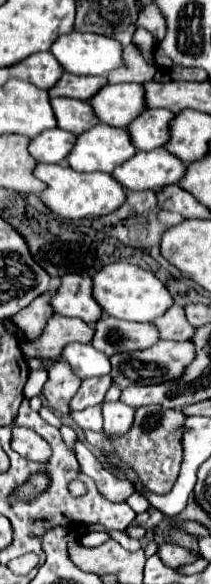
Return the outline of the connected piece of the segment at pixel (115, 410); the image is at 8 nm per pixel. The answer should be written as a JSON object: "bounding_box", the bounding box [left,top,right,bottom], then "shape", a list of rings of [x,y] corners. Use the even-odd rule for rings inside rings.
{"bounding_box":[104,402,134,436],"shape":[[[104,402],[104,434],[106,436],[122,436],[130,430],[134,422],[134,408],[118,402]]]}

